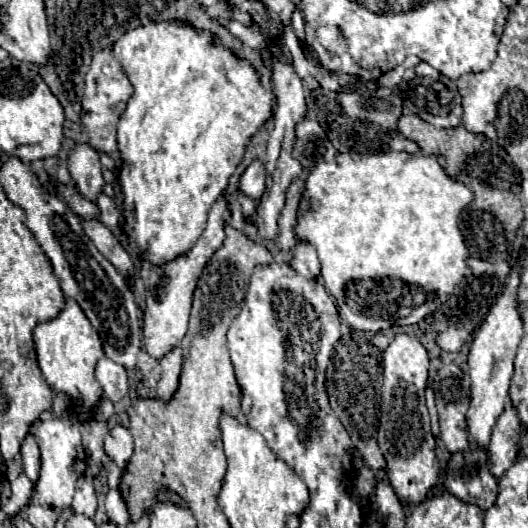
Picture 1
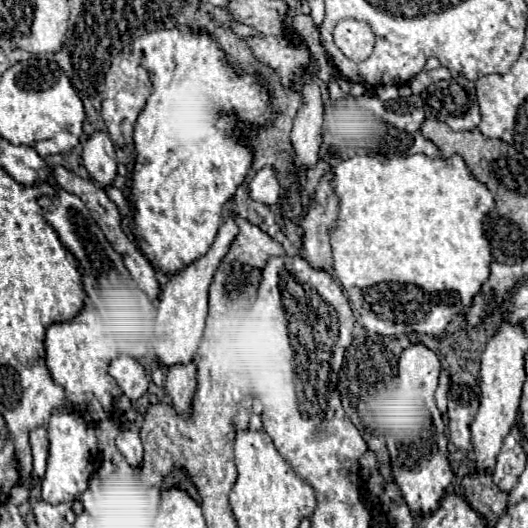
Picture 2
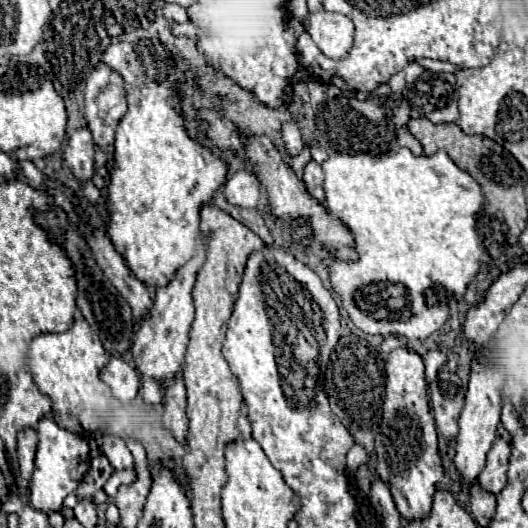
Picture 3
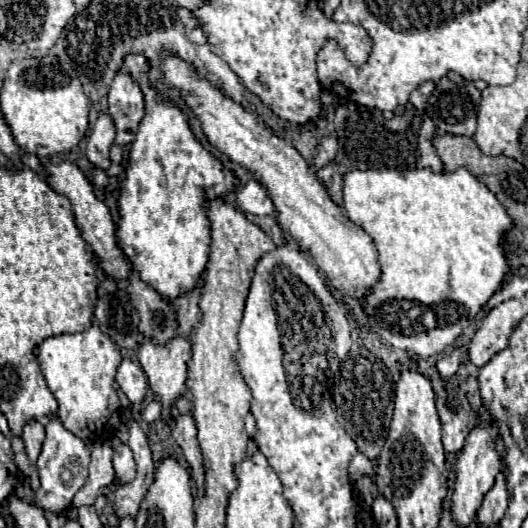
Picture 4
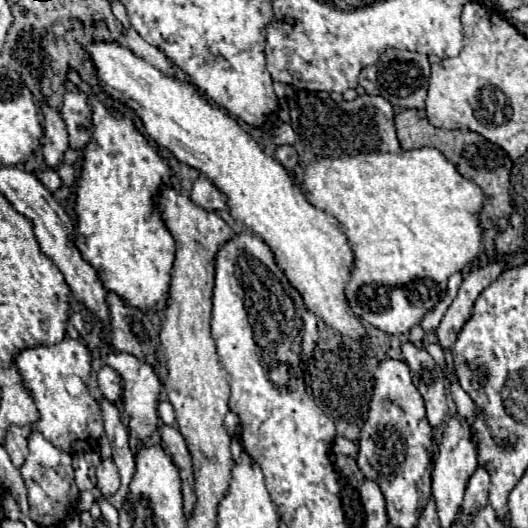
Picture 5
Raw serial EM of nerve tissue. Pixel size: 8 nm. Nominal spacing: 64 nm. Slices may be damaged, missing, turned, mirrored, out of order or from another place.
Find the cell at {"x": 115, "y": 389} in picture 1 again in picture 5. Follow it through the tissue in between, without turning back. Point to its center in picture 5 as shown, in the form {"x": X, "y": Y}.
{"x": 111, "y": 383}

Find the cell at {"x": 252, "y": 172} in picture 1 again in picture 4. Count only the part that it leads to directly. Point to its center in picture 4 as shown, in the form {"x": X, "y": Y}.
{"x": 254, "y": 198}

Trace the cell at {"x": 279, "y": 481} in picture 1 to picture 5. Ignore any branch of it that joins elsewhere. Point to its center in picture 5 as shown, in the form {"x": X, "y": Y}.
{"x": 248, "y": 521}

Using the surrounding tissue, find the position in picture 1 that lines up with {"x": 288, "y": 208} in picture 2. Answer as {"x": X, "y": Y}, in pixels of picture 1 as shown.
{"x": 271, "y": 208}

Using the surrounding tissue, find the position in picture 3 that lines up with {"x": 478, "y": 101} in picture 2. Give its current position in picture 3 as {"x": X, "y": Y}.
{"x": 459, "y": 97}

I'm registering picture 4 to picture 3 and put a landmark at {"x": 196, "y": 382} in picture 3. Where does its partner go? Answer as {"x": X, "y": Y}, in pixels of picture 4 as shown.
{"x": 205, "y": 387}

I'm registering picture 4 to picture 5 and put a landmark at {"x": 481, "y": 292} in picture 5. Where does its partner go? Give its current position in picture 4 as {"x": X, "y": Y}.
{"x": 511, "y": 321}

